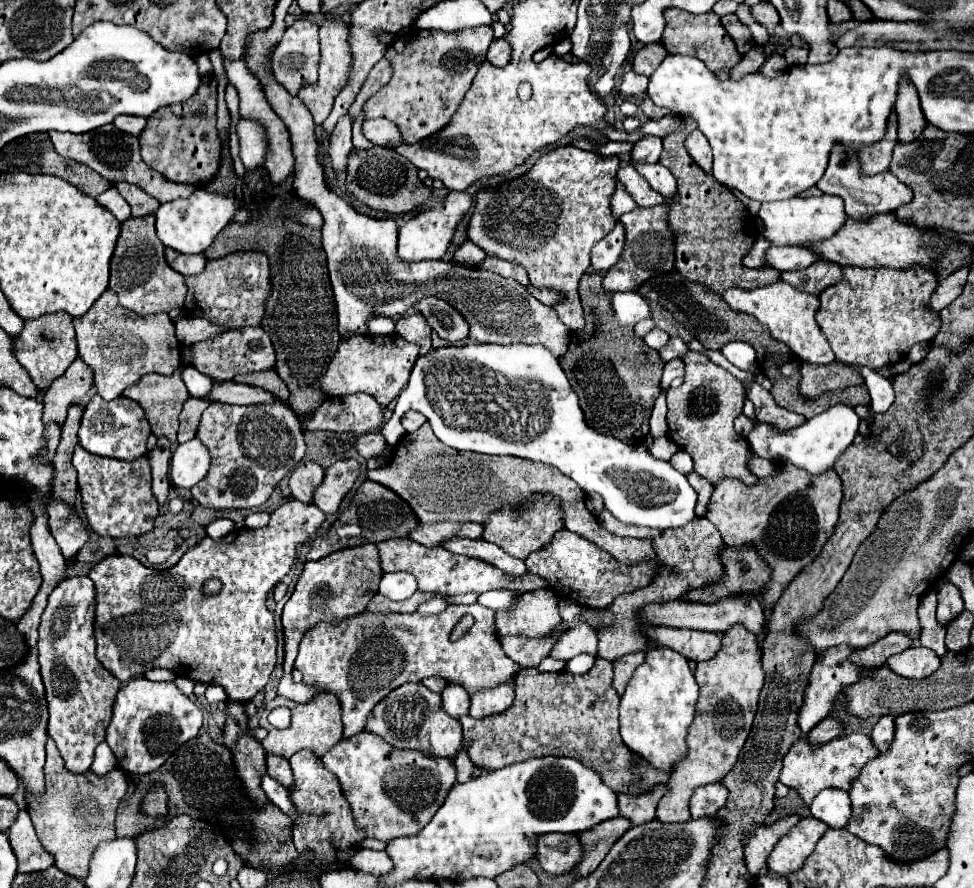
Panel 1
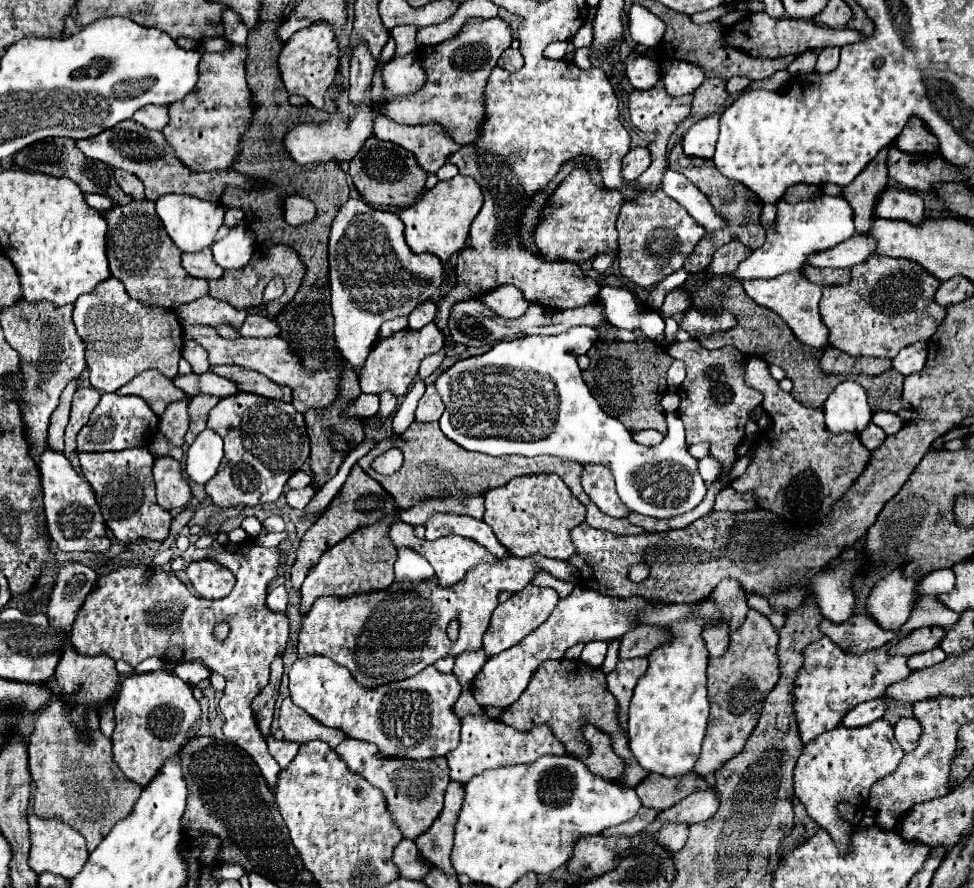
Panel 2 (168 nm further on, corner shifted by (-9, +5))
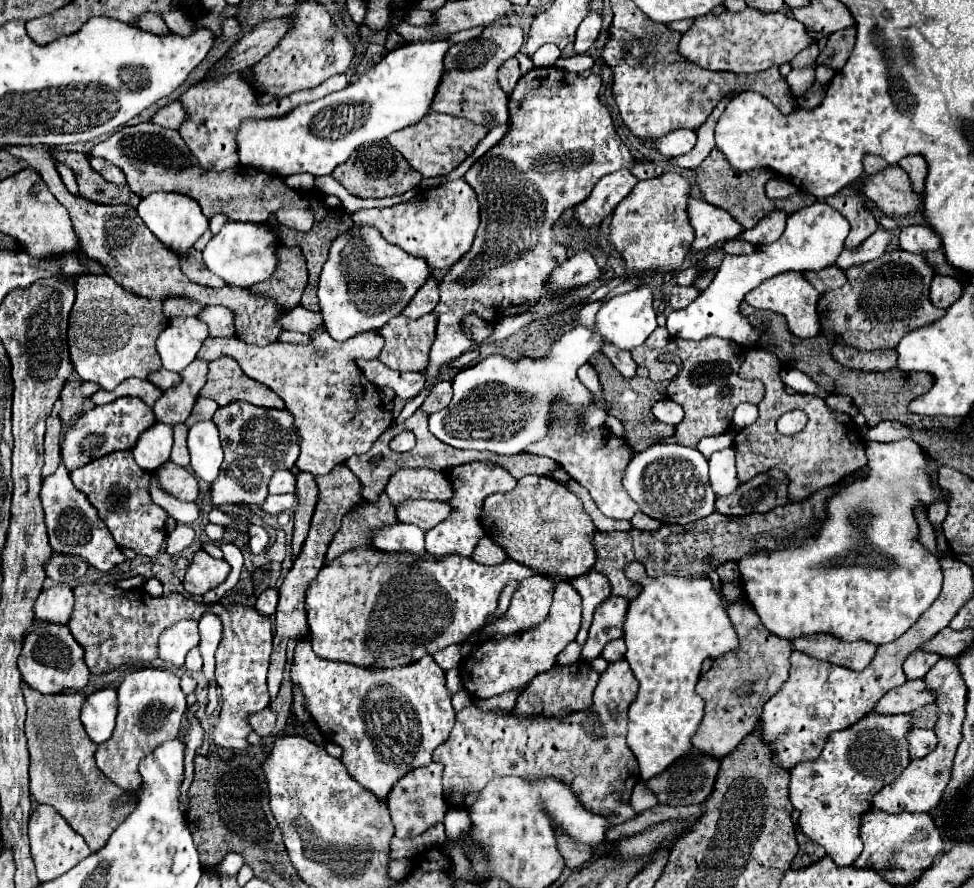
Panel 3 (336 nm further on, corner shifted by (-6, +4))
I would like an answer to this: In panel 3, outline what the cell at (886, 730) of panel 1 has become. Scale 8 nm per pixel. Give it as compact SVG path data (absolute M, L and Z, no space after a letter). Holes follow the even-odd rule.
M912 728L906 734L906 740L908 740L908 752L910 752L912 760L926 756L938 744L934 732L932 730L924 730L924 728Z

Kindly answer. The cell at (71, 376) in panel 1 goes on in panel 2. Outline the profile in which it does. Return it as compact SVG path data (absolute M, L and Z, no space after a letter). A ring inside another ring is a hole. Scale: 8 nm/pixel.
M71 381L63 393L61 393L61 403L59 407L53 411L51 415L51 425L49 425L49 447L53 451L63 451L63 431L69 423L69 409L71 409L71 399L73 399L73 393L77 389L77 383L79 381Z

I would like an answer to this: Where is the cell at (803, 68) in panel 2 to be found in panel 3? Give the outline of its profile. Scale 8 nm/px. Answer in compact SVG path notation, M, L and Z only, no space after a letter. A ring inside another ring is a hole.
M812 44L812 46L808 46L808 48L804 48L792 62L790 62L790 66L792 68L812 68L814 64L816 64L816 58L818 58L818 46L816 44Z

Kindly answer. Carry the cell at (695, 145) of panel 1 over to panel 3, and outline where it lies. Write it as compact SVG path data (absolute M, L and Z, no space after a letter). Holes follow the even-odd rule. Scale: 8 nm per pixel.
M676 130L676 132L670 132L668 136L656 140L654 144L652 142L642 142L650 148L656 148L662 156L666 158L676 158L676 156L684 156L688 152L692 152L692 148L696 146L696 132L694 130Z

